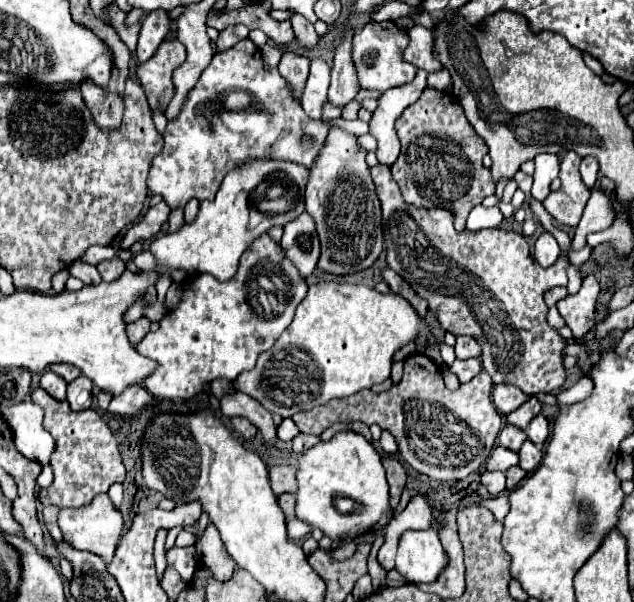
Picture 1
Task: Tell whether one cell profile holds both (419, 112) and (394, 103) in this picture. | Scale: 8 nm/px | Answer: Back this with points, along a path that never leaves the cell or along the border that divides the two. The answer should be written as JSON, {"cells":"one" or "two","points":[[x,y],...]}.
{"cells":"two","points":[[390,167],[399,157],[401,149],[400,140],[395,130],[395,122],[407,106],[411,106],[411,104],[419,100],[426,87]]}

